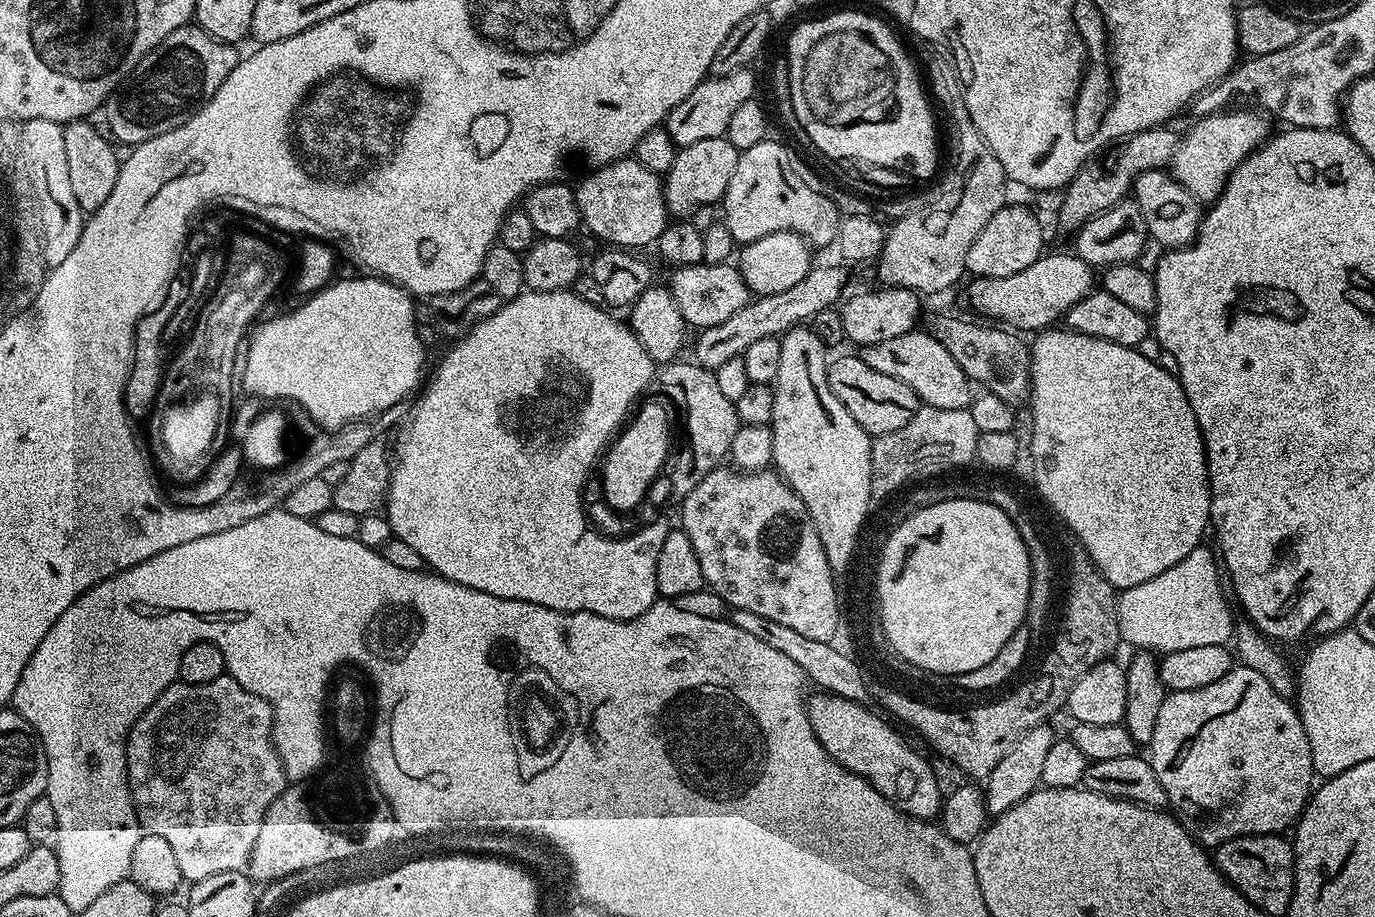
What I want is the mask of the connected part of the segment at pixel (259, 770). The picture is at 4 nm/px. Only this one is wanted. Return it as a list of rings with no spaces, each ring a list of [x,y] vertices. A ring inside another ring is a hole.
[[[223,675],[214,678],[214,682],[205,684],[171,684],[158,699],[145,708],[142,718],[134,722],[128,729],[128,788],[132,792],[132,805],[136,808],[136,816],[144,832],[158,834],[158,838],[166,838],[174,855],[178,857],[178,870],[185,881],[195,882],[202,878],[210,878],[210,874],[226,874],[247,869],[248,859],[254,850],[254,842],[258,842],[258,830],[262,830],[262,822],[266,810],[282,794],[286,787],[284,763],[276,753],[276,743],[272,740],[272,707],[258,694],[250,694],[233,676]]]

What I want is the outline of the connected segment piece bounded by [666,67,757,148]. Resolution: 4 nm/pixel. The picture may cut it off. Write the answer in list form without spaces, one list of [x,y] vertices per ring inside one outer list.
[[[751,67],[739,68],[725,76],[709,75],[701,84],[694,86],[674,110],[670,110],[666,121],[666,130],[670,138],[680,148],[694,146],[694,142],[702,142],[706,138],[718,138],[724,135],[726,126],[730,126],[730,117],[734,110],[742,106],[742,102],[753,99],[756,93],[756,76]]]

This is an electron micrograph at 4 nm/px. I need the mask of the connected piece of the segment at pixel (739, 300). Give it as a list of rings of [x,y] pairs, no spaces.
[[[735,263],[726,264],[682,264],[675,269],[676,272],[666,286],[672,291],[674,302],[680,305],[680,313],[685,325],[703,330],[710,326],[718,326],[718,322],[726,322],[733,314],[738,314],[742,306],[746,306],[750,293],[744,279],[740,277],[740,269]]]

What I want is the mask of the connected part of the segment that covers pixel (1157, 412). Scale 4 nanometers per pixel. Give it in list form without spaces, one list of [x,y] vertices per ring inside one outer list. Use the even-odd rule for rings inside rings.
[[[1053,326],[1041,331],[1031,341],[1032,353],[1032,472],[1036,475],[1036,488],[1040,496],[1068,523],[1068,528],[1080,539],[1079,547],[1088,553],[1098,570],[1117,590],[1138,586],[1158,578],[1162,570],[1170,570],[1174,562],[1182,562],[1190,550],[1201,547],[1204,531],[1209,531],[1212,514],[1212,491],[1208,489],[1208,459],[1204,453],[1204,439],[1190,410],[1190,402],[1182,390],[1179,379],[1163,368],[1163,363],[1142,358],[1139,347],[1118,346],[1118,342],[1106,342],[1102,338],[1073,332],[1064,326]]]

